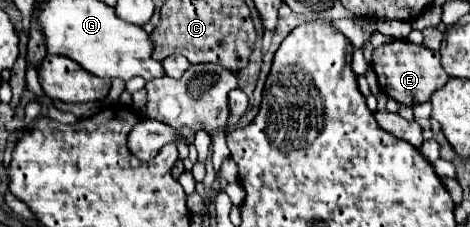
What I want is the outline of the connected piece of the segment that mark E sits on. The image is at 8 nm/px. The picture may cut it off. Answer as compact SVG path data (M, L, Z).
M397 40L385 46L379 46L373 52L373 70L379 80L381 92L385 92L389 98L393 98L399 104L415 106L429 102L431 94L447 84L449 76L445 76L445 70L441 68L439 52L425 48L423 44L411 44L407 40Z

